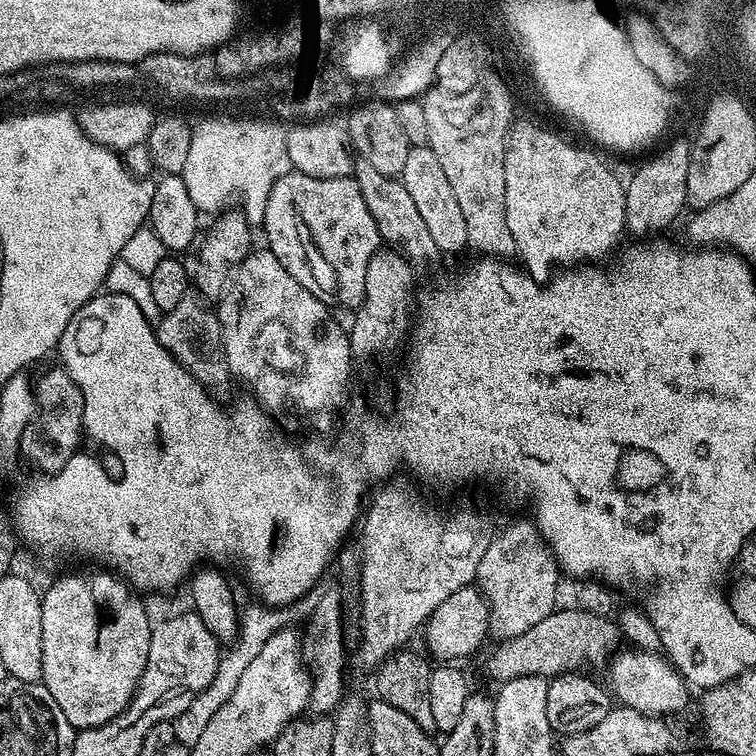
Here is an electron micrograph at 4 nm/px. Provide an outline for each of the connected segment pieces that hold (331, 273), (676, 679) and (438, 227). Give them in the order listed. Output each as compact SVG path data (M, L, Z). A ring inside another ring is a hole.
M288 171L270 190L262 231L268 239L267 251L276 255L314 298L333 309L352 310L360 305L366 266L382 239L352 176L310 178L310 174Z
M636 646L629 647L628 650L629 652L617 651L607 665L606 687L609 693L623 707L645 712L647 716L672 718L675 712L682 711L688 704L690 688L672 661L656 650L643 651Z
M412 146L409 158L402 175L402 181L414 198L418 211L426 222L430 235L437 243L439 251L460 252L468 248L468 227L466 218L462 218L462 206L458 206L458 198L454 190L450 190L450 181L442 170L442 162L438 162L438 154L427 146Z

